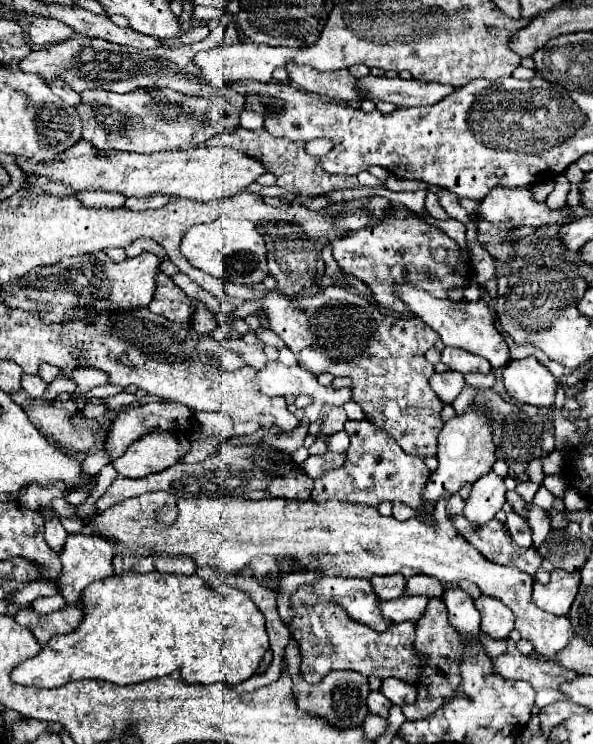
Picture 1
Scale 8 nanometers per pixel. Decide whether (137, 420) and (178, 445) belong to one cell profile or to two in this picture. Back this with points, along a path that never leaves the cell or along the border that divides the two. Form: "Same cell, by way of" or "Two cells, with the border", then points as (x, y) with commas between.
Two cells, with the border (111, 461), (117, 460), (134, 442), (140, 441), (140, 438), (147, 436), (149, 433), (164, 431), (181, 432), (188, 435)

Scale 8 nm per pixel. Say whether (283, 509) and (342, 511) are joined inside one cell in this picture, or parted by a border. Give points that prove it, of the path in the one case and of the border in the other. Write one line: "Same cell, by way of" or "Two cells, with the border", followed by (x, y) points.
Same cell, by way of (314, 519)

